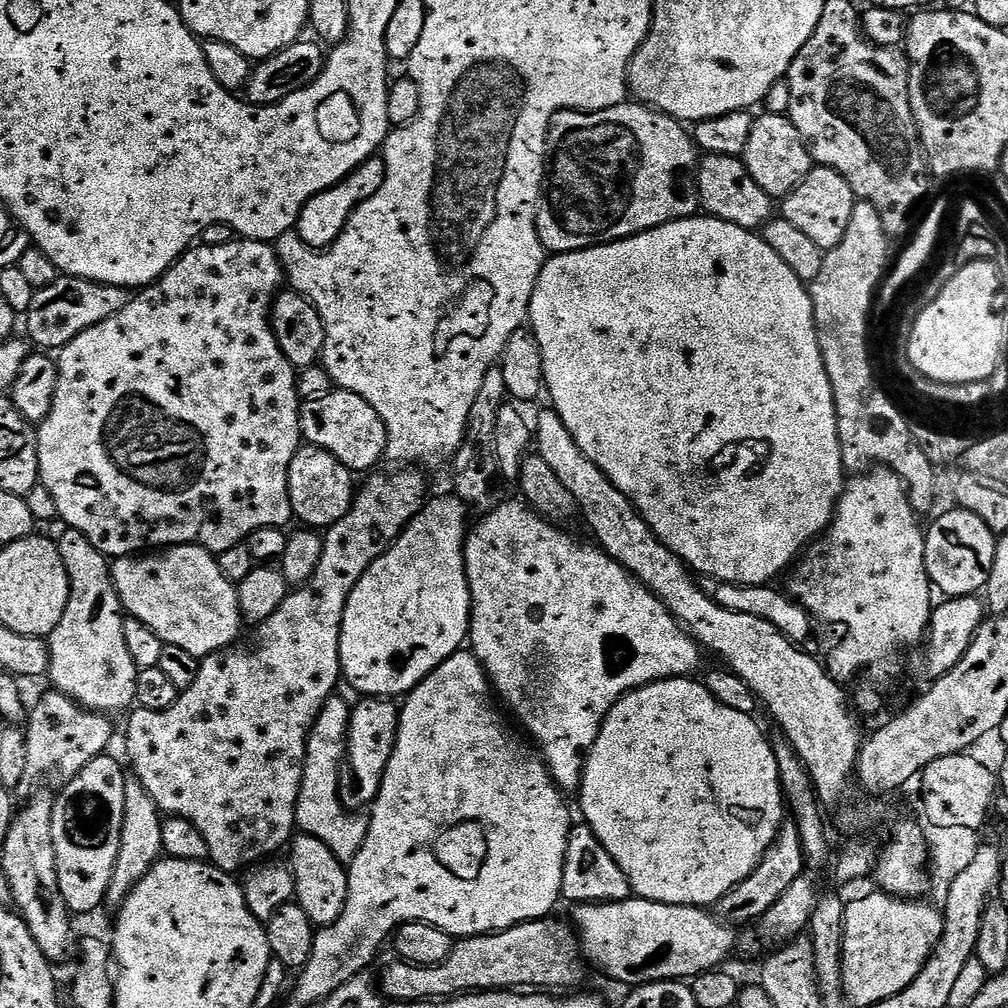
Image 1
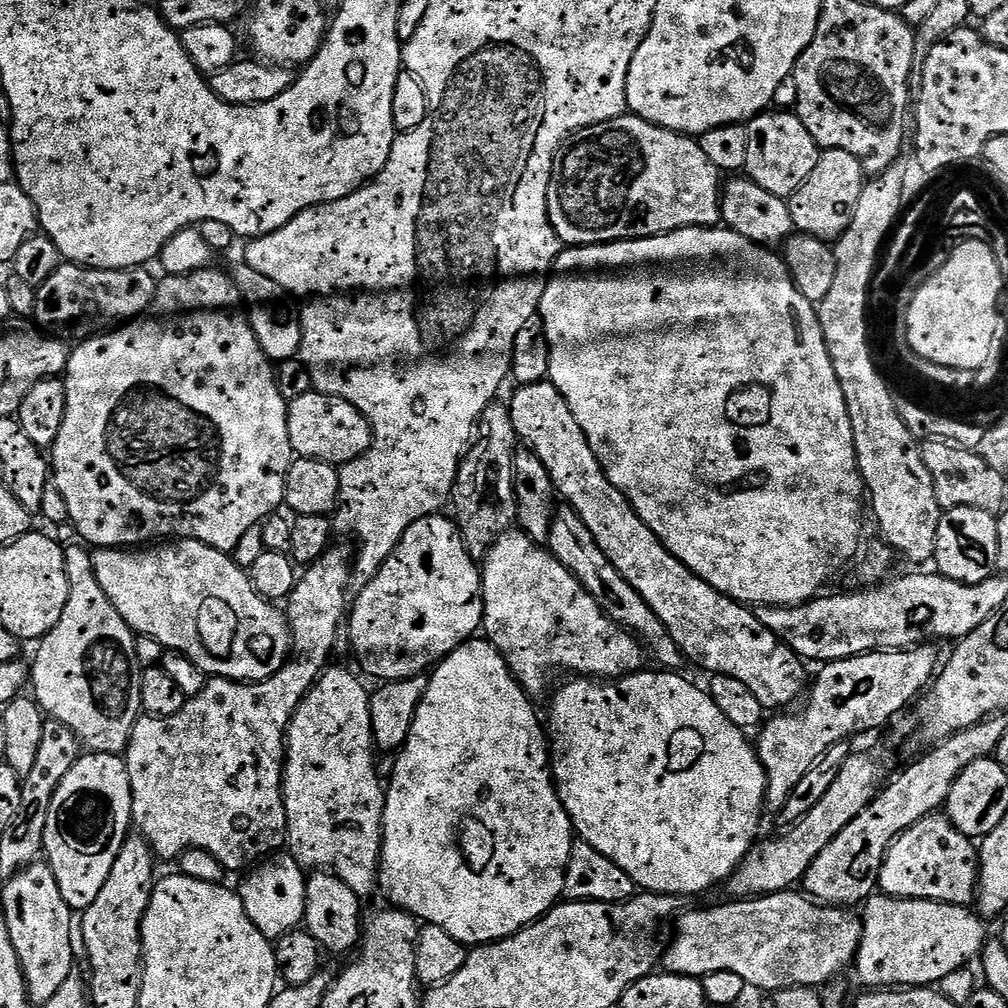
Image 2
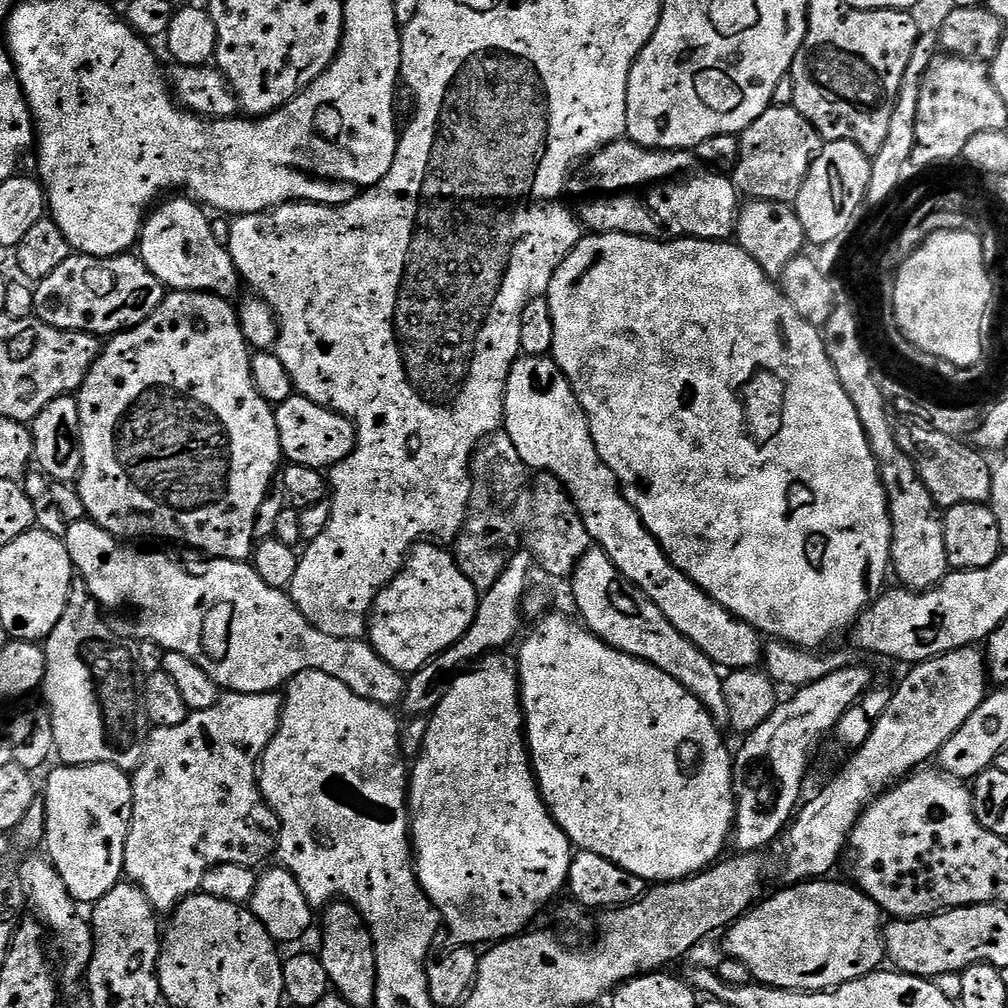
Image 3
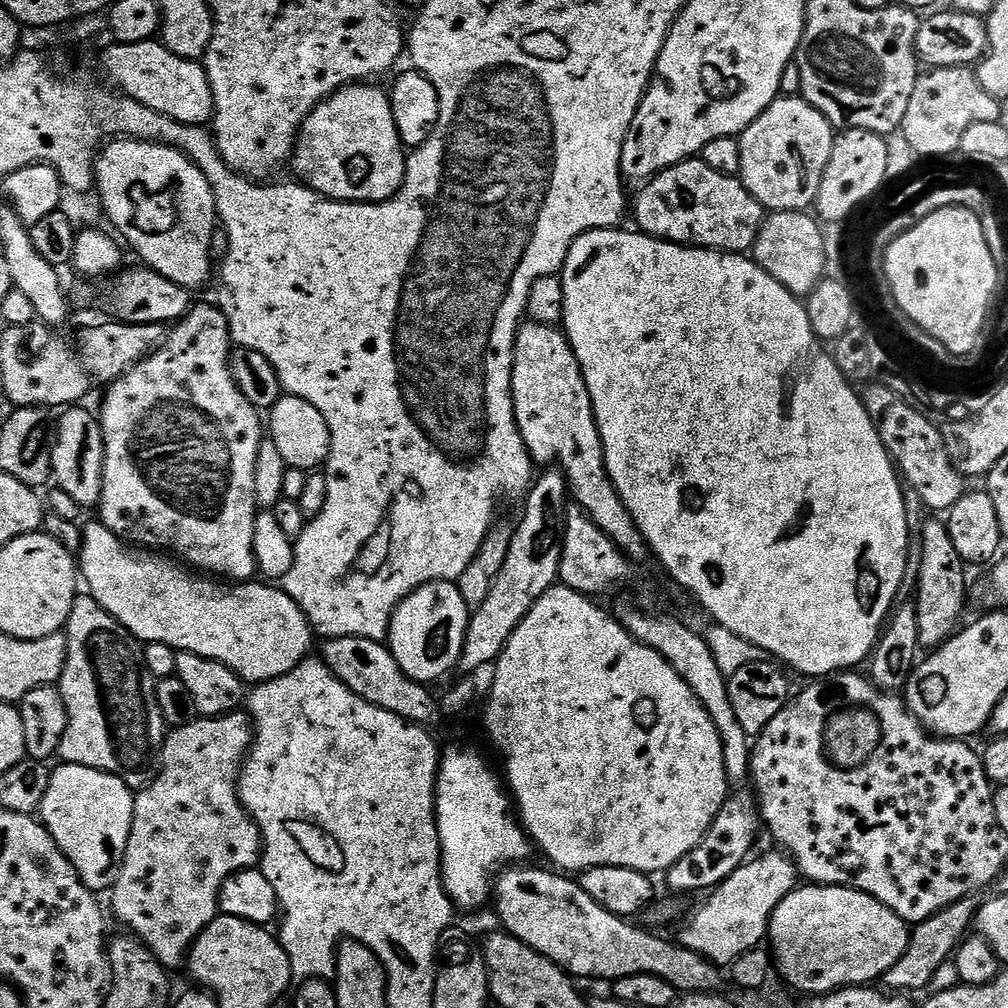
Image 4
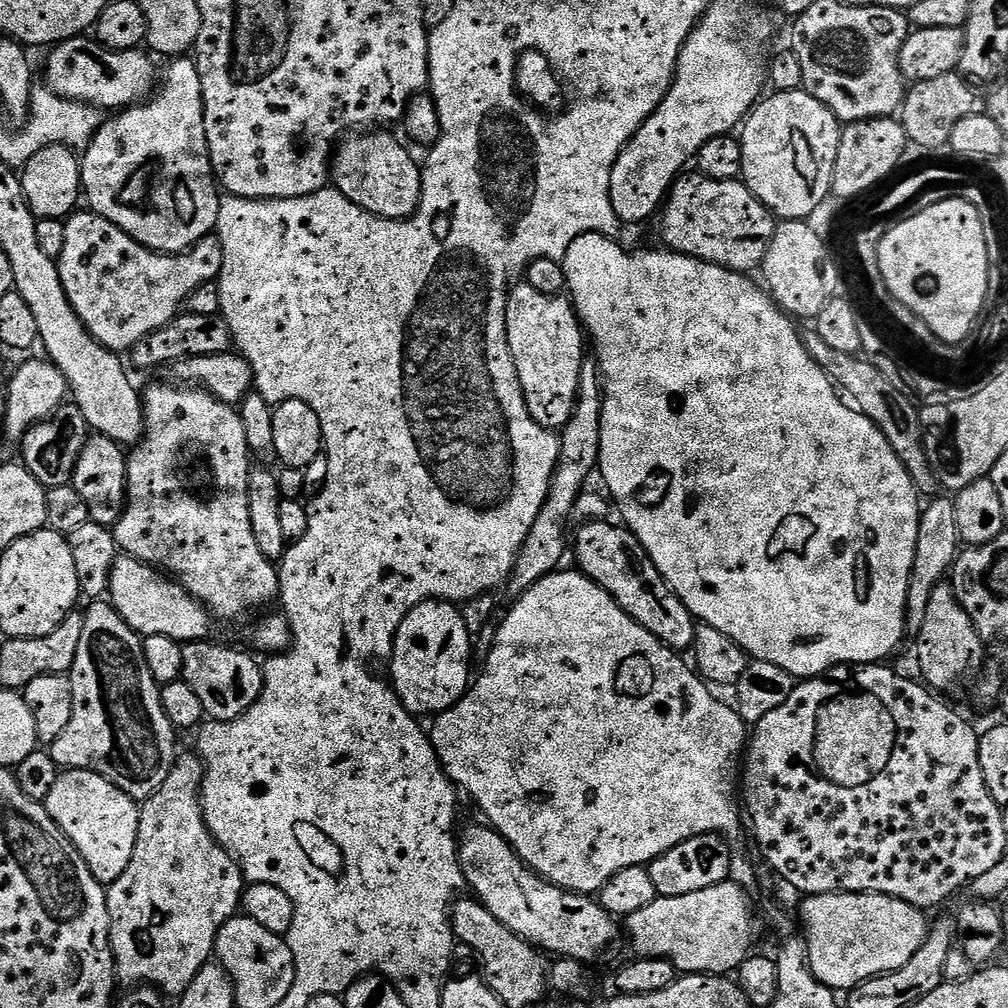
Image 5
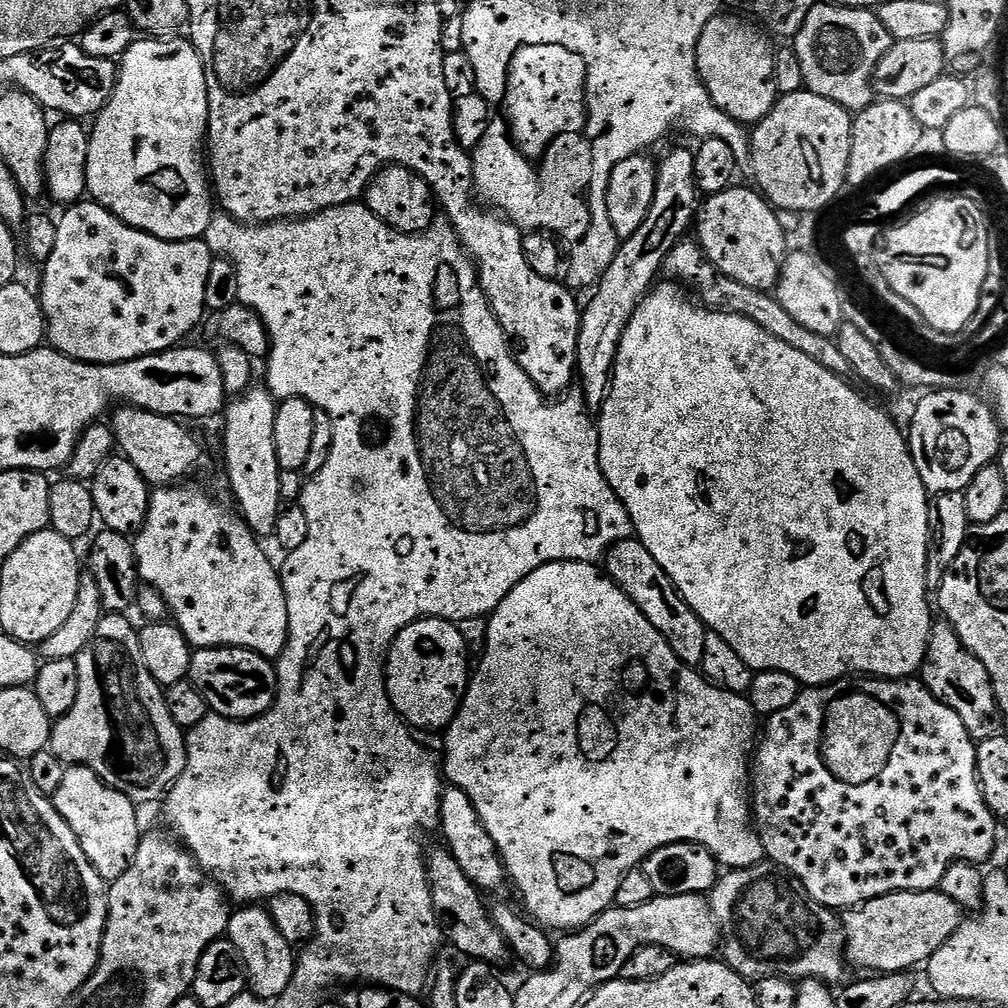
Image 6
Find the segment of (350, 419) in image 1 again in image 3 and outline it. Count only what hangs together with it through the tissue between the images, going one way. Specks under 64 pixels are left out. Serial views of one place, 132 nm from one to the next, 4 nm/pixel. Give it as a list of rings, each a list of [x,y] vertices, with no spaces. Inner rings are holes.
[[[294,394],[286,402],[275,405],[276,425],[283,459],[288,464],[331,470],[356,449],[356,425],[340,412],[318,406],[310,398]]]

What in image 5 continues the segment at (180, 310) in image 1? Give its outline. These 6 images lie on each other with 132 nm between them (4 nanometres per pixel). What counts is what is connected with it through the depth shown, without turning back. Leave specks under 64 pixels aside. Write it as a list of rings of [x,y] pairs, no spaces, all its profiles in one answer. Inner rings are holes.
[[[163,383],[152,384],[142,392],[144,401],[142,439],[126,456],[128,461],[128,499],[120,521],[114,525],[116,547],[123,555],[133,556],[135,560],[140,560],[143,564],[151,564],[152,567],[161,569],[167,575],[175,578],[195,600],[199,600],[208,609],[217,621],[240,620],[247,612],[252,612],[255,608],[266,607],[280,594],[280,574],[277,565],[273,561],[267,560],[262,554],[262,550],[258,550],[258,541],[254,539],[254,530],[250,526],[250,506],[248,505],[250,453],[246,442],[246,430],[242,430],[242,418],[233,405],[222,403],[203,388]]]

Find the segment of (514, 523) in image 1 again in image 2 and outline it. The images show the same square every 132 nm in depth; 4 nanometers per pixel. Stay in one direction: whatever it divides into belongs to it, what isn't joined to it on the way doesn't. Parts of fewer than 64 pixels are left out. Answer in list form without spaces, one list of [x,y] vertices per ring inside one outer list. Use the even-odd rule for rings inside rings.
[[[519,530],[506,531],[488,547],[488,553],[482,557],[480,589],[484,595],[483,635],[500,651],[502,658],[506,658],[506,662],[510,666],[510,670],[514,674],[516,681],[521,684],[524,691],[533,698],[539,698],[539,696],[547,690],[548,679],[550,679],[559,668],[564,672],[572,672],[568,674],[579,674],[584,678],[619,678],[622,676],[630,676],[632,673],[641,671],[641,669],[645,667],[644,658],[646,659],[646,652],[642,647],[640,640],[622,625],[613,621],[611,617],[604,612],[602,606],[595,601],[595,598],[580,584],[575,574],[568,570],[558,558],[552,555],[547,547],[541,546],[524,532]]]

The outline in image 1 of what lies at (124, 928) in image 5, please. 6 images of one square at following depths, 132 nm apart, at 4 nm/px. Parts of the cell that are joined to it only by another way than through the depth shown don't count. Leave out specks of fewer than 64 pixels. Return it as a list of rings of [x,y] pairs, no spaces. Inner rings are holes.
[[[404,466],[399,469],[401,472],[392,472],[389,476],[376,476],[372,474],[367,477],[364,489],[355,493],[352,501],[352,508],[338,522],[334,522],[323,533],[324,549],[322,550],[322,562],[318,562],[318,570],[305,582],[299,585],[295,590],[289,591],[288,596],[270,614],[270,618],[264,621],[255,629],[256,645],[253,648],[240,648],[233,646],[223,652],[216,652],[212,656],[206,656],[201,659],[198,678],[194,678],[194,683],[189,688],[183,689],[179,693],[177,700],[168,709],[162,709],[155,712],[152,709],[137,707],[135,711],[127,717],[128,720],[128,756],[132,759],[131,771],[146,786],[150,798],[160,808],[161,813],[167,814],[172,818],[188,820],[206,838],[206,846],[211,863],[223,872],[229,874],[239,873],[257,862],[263,861],[271,852],[276,852],[280,847],[287,845],[293,839],[297,831],[296,826],[296,803],[298,794],[302,786],[302,774],[304,773],[304,759],[308,753],[308,736],[312,733],[314,722],[322,710],[322,706],[337,691],[336,683],[341,683],[342,673],[340,671],[340,631],[342,630],[342,618],[346,610],[346,602],[358,586],[362,574],[383,554],[389,546],[394,543],[404,532],[404,528],[409,522],[420,513],[426,501],[429,499],[428,484],[424,481],[424,476],[419,467]]]

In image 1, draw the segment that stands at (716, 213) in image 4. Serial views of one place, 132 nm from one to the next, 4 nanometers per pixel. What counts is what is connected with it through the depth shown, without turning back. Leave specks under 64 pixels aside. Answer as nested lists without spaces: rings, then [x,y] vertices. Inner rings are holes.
[[[625,102],[597,112],[555,112],[552,123],[548,126],[550,137],[550,163],[546,168],[546,183],[540,197],[540,207],[536,209],[536,229],[545,250],[552,254],[562,252],[577,252],[583,248],[593,248],[599,244],[612,244],[616,240],[625,240],[627,236],[636,236],[651,228],[669,224],[675,220],[684,220],[688,216],[697,215],[701,207],[700,192],[696,189],[696,174],[698,171],[698,149],[681,121],[673,116],[665,116],[647,104]]]

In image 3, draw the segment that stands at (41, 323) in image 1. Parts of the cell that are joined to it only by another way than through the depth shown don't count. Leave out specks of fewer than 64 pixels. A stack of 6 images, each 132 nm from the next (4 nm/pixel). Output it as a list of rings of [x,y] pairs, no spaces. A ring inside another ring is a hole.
[[[73,254],[34,288],[35,319],[67,332],[88,332],[97,338],[111,338],[117,332],[138,326],[158,310],[164,301],[166,289],[154,274],[145,266],[143,260],[132,254],[123,256],[82,256]]]

